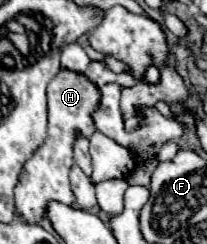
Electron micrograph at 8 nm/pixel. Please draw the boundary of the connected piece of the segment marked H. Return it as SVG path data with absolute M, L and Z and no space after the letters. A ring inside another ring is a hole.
M60 69L60 73L50 81L48 85L48 137L44 145L40 145L32 157L24 163L20 181L16 185L16 211L20 211L22 221L40 221L44 217L46 203L50 199L72 205L74 195L70 189L70 169L76 163L74 161L74 143L78 137L90 139L90 135L96 131L94 125L94 111L100 107L100 89L82 73Z

